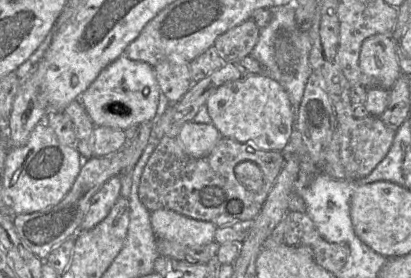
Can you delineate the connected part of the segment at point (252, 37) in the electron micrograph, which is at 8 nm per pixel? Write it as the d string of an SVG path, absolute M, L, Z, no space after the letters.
M252 19L220 35L213 47L225 62L236 62L252 54L260 28Z

